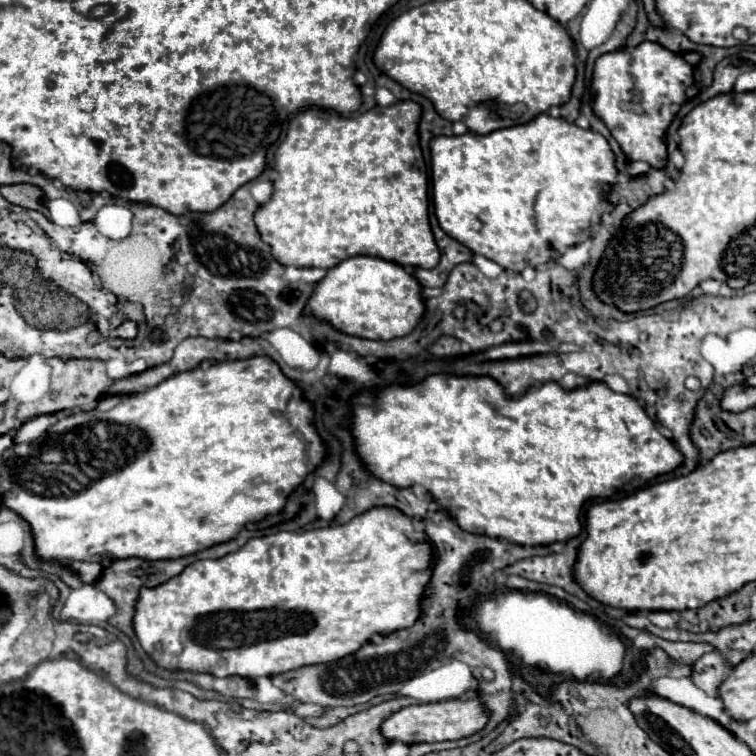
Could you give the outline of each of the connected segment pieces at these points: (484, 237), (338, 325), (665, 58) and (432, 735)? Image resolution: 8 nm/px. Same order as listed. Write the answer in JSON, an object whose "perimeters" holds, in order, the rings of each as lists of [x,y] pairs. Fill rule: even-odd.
{"perimeters":[[[[547,113],[537,115],[529,123],[507,127],[507,129],[497,129],[497,131],[487,133],[487,135],[465,133],[465,135],[451,135],[451,137],[441,135],[441,137],[433,137],[431,139],[431,191],[433,191],[435,215],[437,215],[437,221],[439,221],[441,229],[449,237],[453,237],[455,241],[461,241],[461,245],[465,245],[473,253],[483,255],[483,257],[487,257],[491,261],[497,261],[503,269],[509,269],[509,271],[523,271],[527,265],[531,265],[531,267],[545,265],[551,259],[555,259],[561,253],[565,253],[575,243],[581,243],[581,241],[589,239],[591,231],[599,225],[601,215],[613,209],[613,205],[607,201],[607,193],[615,183],[617,183],[615,155],[613,155],[607,139],[603,135],[591,131],[591,129],[581,129],[581,127],[565,121],[563,117],[555,119],[555,117],[547,115]]],[[[349,257],[339,265],[327,269],[327,275],[313,285],[313,293],[309,295],[303,313],[315,319],[331,323],[337,331],[363,337],[363,339],[395,339],[413,331],[417,321],[421,319],[425,305],[421,297],[421,285],[413,281],[413,275],[407,273],[401,265],[383,261],[379,257]]],[[[643,41],[631,51],[605,53],[593,69],[593,113],[607,125],[631,161],[641,159],[655,169],[663,169],[667,161],[663,135],[683,105],[685,91],[695,83],[693,73],[693,67],[681,55],[653,41]]],[[[473,697],[465,703],[461,701],[437,701],[437,703],[419,703],[403,707],[395,713],[391,713],[387,719],[383,719],[379,731],[383,739],[387,741],[401,741],[407,745],[421,743],[421,741],[449,741],[449,739],[461,739],[469,737],[475,731],[485,727],[485,721],[489,719],[489,713],[485,713],[483,703]]]]}

